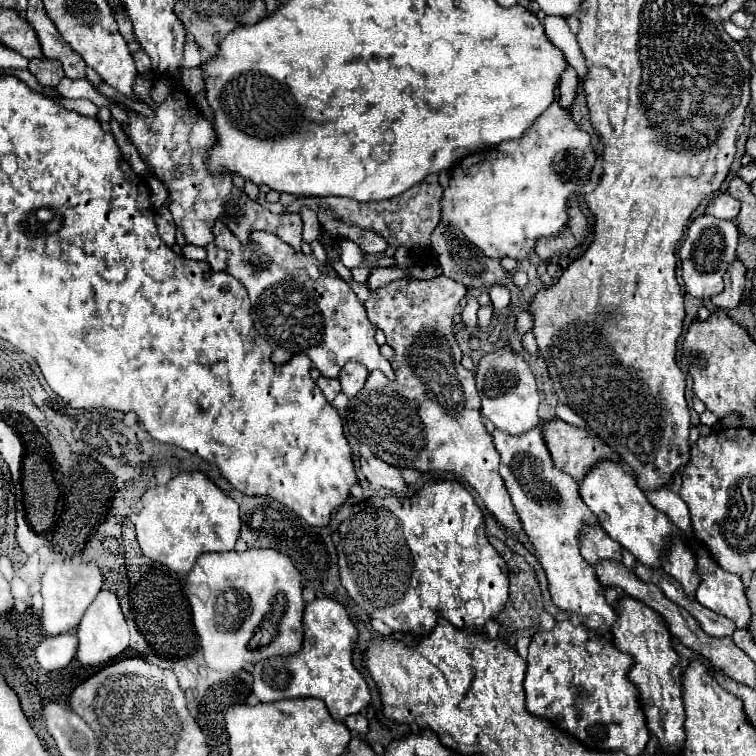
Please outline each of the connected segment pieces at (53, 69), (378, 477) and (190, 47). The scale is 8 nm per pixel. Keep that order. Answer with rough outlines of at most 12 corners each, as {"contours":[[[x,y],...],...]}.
{"contours":[[[32,59],[28,71],[44,87],[56,87],[64,77],[52,59]],[[362,457],[360,471],[372,485],[404,495],[406,483],[396,467]],[[192,37],[184,45],[182,67],[198,67],[202,51]]]}

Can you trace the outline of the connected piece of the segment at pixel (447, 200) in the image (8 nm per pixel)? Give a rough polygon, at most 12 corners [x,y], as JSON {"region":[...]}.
{"region":[[554,101],[454,167],[442,221],[524,259],[588,183],[588,133]]}

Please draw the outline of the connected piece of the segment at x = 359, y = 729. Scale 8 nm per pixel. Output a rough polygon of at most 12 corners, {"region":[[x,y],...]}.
{"region":[[362,713],[346,717],[346,725],[352,733],[368,731],[368,721]]}

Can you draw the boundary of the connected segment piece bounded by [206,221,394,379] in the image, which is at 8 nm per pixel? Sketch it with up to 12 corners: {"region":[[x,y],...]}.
{"region":[[222,221],[212,271],[246,287],[276,365],[380,369],[376,325],[328,263]]}

